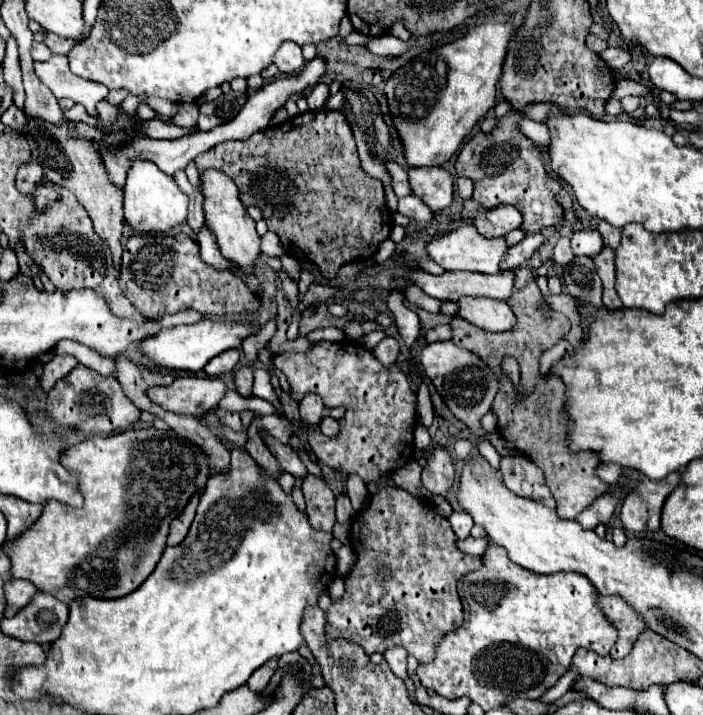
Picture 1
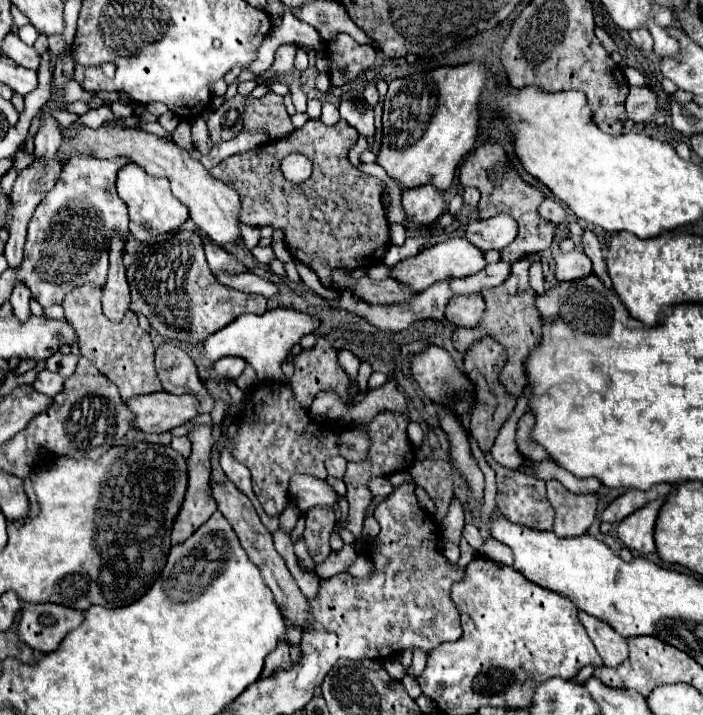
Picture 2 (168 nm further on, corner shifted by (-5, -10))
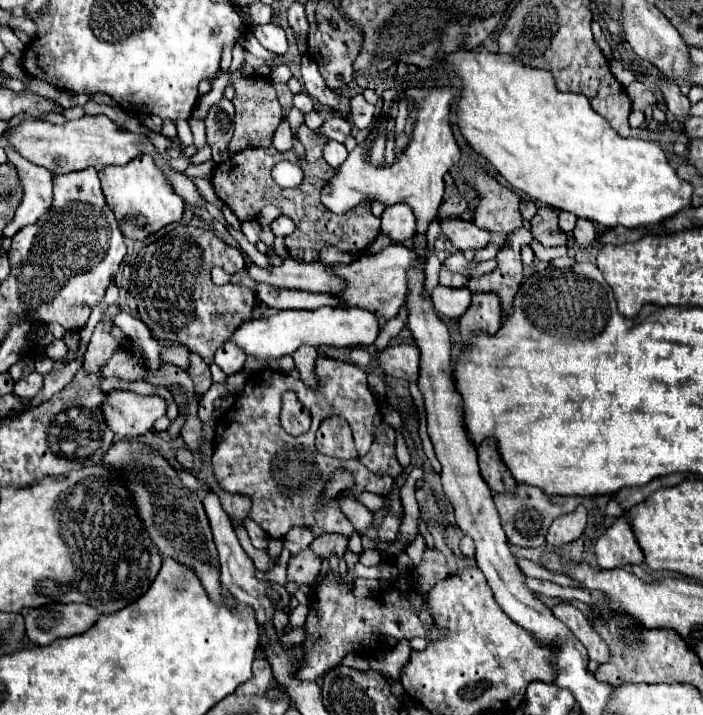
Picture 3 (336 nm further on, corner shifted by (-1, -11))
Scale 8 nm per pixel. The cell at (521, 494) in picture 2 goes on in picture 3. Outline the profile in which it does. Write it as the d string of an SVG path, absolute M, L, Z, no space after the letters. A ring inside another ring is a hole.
M516 485L514 493L496 493L494 503L500 505L500 517L502 527L506 531L506 537L510 543L516 543L520 547L542 547L546 545L546 533L552 521L564 513L570 513L576 509L576 505L582 503L582 497L560 497L560 495L546 495L542 489L532 485Z

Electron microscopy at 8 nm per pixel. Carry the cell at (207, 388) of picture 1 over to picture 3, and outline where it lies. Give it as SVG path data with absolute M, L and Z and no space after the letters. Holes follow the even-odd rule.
M110 391L104 401L104 419L118 437L142 437L152 431L156 419L166 415L166 399L154 395L138 395L134 391Z

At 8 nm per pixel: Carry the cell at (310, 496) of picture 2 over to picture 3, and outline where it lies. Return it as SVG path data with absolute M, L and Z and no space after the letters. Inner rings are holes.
M338 497L334 503L350 519L350 523L356 529L356 533L362 535L370 527L370 523L372 523L372 511L368 511L364 505L360 505L358 501L354 501L350 497Z

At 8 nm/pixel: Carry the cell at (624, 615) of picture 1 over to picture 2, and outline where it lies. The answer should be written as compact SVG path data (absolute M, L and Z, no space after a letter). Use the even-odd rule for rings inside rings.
M578 612L578 618L580 618L580 624L586 628L588 636L592 638L600 658L604 660L604 666L618 666L628 658L628 644L624 636L616 634L606 622L590 614Z

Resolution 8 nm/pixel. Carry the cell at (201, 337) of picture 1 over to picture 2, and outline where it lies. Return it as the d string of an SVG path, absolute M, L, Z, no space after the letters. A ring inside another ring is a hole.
M274 308L274 310L266 310L266 314L262 316L244 314L234 322L230 322L226 328L208 336L204 342L204 352L212 362L224 356L240 356L254 368L260 380L284 382L286 376L282 376L280 366L288 358L290 348L298 344L306 334L314 334L318 328L320 328L320 318L294 308Z

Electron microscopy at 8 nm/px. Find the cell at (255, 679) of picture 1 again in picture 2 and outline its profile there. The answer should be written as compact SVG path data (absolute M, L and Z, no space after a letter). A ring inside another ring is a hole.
M283 640L277 648L266 657L262 670L262 678L270 676L274 670L287 669L288 666L292 666L289 644L286 640Z

